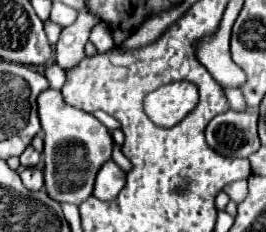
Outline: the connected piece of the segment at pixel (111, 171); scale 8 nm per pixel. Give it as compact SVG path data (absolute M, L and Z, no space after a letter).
M107 162L99 174L97 174L97 182L95 182L95 196L99 200L113 200L125 186L125 172L115 164L115 162Z

